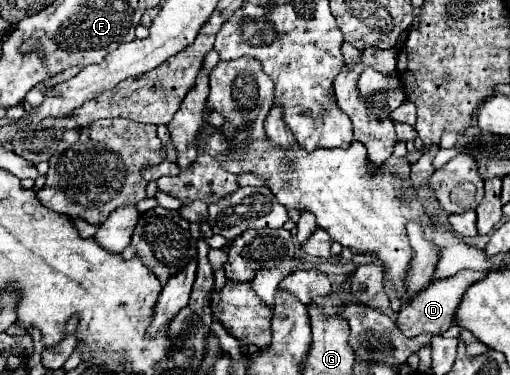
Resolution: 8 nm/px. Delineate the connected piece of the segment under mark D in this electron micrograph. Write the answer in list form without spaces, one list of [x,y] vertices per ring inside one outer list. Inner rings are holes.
[[[462,270],[446,280],[436,280],[434,284],[430,284],[426,289],[422,290],[412,298],[408,304],[402,304],[400,314],[398,314],[398,326],[406,336],[418,336],[424,332],[430,334],[442,334],[444,330],[448,330],[454,324],[454,314],[458,310],[458,304],[462,300],[462,296],[466,294],[466,290],[480,278],[484,278],[486,272],[474,272],[474,270]]]

